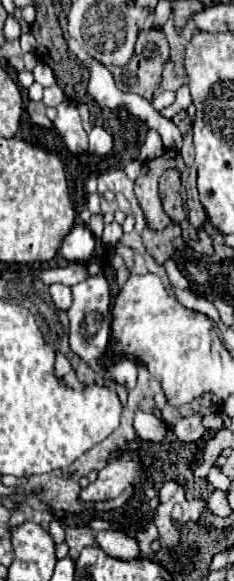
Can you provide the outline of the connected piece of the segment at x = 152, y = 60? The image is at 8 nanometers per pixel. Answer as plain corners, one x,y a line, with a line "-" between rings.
161,29
141,31
137,37
133,59
127,65
127,79
125,79
125,67
113,69
117,89
151,99
161,83
163,65
167,63
167,59
169,59
169,45
163,31

